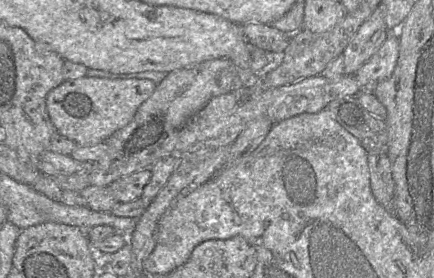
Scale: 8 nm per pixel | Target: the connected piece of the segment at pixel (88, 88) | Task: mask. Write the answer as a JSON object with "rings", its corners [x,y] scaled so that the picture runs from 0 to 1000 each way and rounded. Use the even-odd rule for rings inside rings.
{"rings":[[[194,273],[150,288],[106,349],[106,388],[129,471],[177,525],[212,525],[247,504],[263,475],[302,439],[318,388],[357,327],[362,302],[343,284],[249,284]]]}

